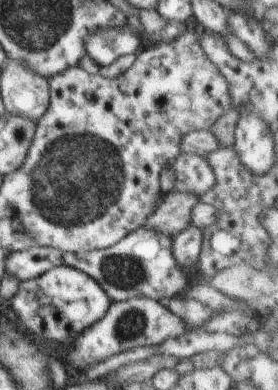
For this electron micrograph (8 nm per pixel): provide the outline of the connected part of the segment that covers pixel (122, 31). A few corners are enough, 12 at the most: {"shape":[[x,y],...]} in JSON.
{"shape":[[125,25],[99,29],[84,47],[99,67],[142,45]]}

